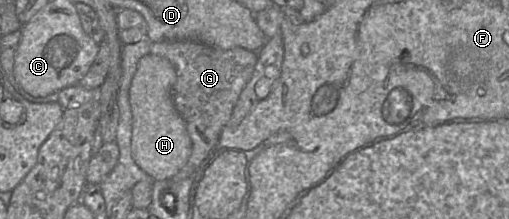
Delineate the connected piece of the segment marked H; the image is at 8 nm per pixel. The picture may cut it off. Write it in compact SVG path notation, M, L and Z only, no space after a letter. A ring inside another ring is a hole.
M150 53L139 60L129 89L131 154L139 168L155 181L175 176L186 165L192 150L185 121L173 102L172 88L176 78L175 68L170 61Z

